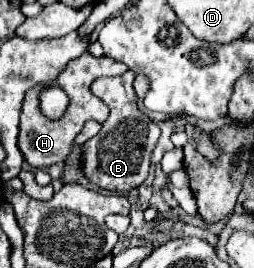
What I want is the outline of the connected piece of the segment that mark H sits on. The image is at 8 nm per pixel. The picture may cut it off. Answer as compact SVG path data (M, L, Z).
M83 53L81 57L71 59L55 81L61 89L65 89L65 93L71 99L69 109L67 109L67 113L61 121L45 119L39 111L39 99L37 99L39 91L37 91L37 87L29 89L27 95L25 95L25 101L23 101L23 111L21 111L21 121L19 121L19 139L17 139L19 151L23 153L23 159L35 169L49 167L49 165L55 165L55 163L63 163L67 159L67 155L71 153L71 143L79 135L79 131L83 129L85 121L89 121L89 119L105 121L107 115L109 115L107 105L91 93L89 85L97 77L115 77L115 75L123 75L125 71L127 71L127 67L123 63L117 63L117 61L113 61L111 57L105 57L105 55L103 57L93 57L91 53Z

